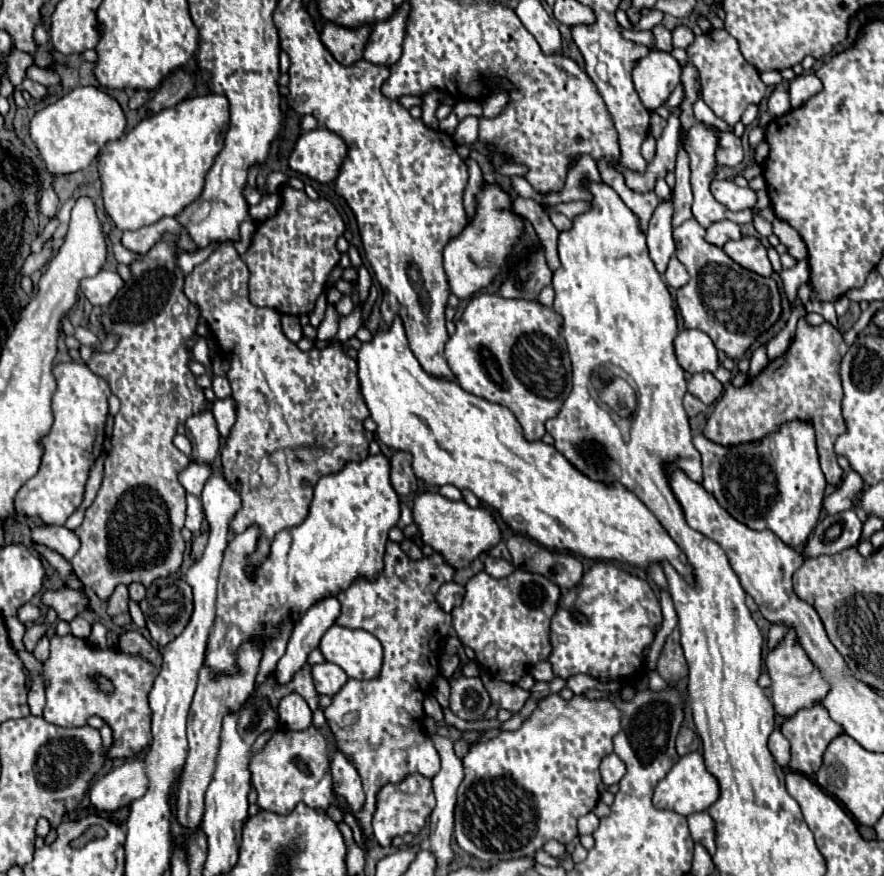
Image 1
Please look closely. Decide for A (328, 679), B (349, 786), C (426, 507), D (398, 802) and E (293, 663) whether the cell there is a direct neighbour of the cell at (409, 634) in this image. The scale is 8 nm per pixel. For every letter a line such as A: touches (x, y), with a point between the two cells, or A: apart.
A: touches (341, 687)
B: touches (358, 774)
C: touches (444, 561)
D: touches (385, 785)
E: touches (340, 608)

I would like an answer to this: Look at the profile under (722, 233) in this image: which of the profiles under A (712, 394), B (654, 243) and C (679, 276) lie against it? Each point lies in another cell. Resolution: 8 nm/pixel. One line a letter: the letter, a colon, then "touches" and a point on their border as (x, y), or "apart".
A: apart
B: apart
C: apart

